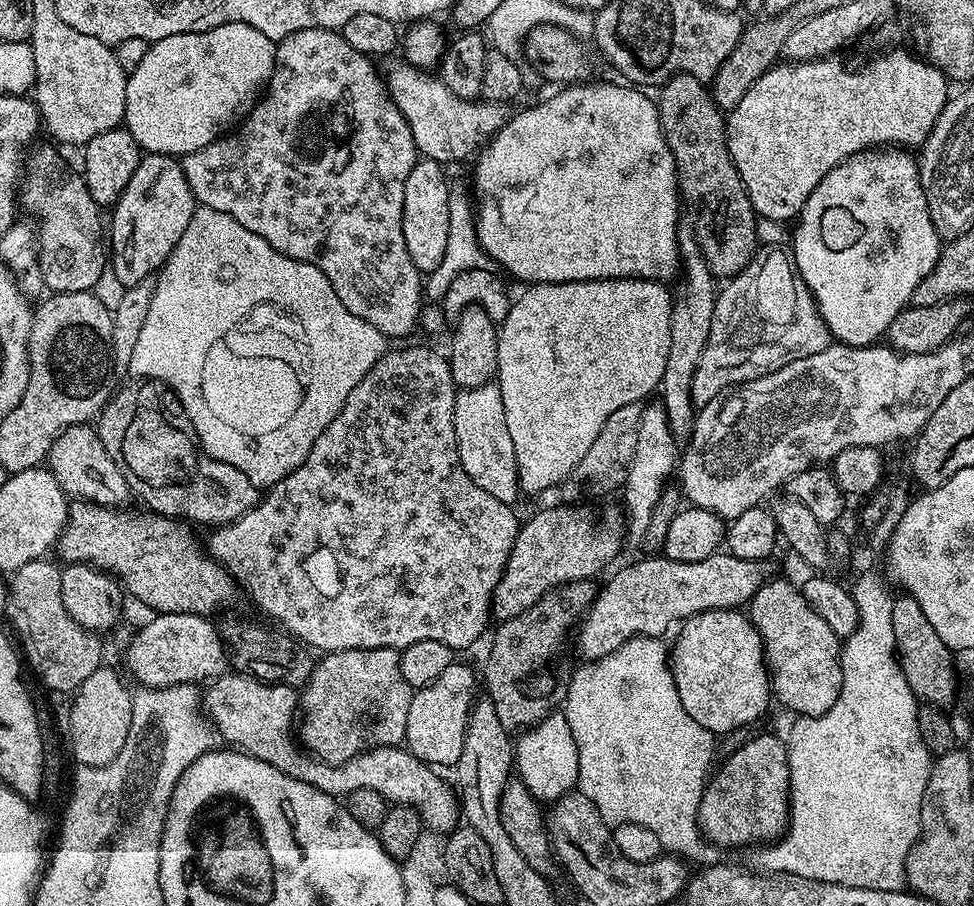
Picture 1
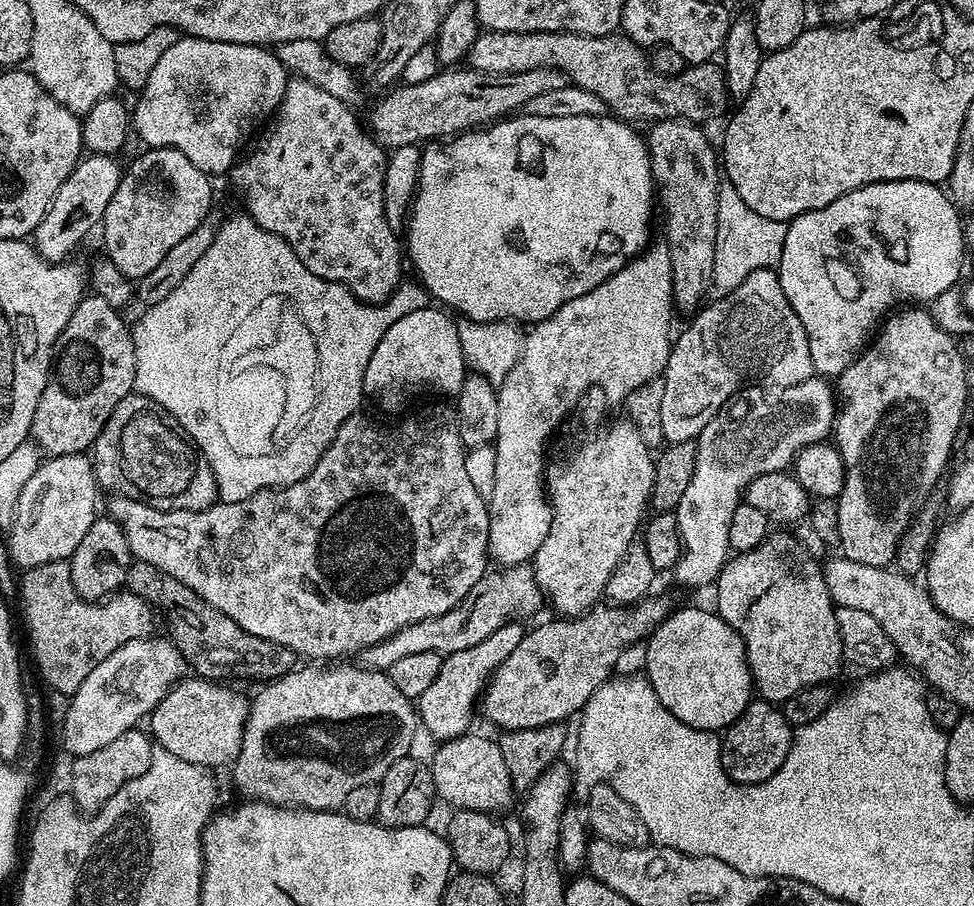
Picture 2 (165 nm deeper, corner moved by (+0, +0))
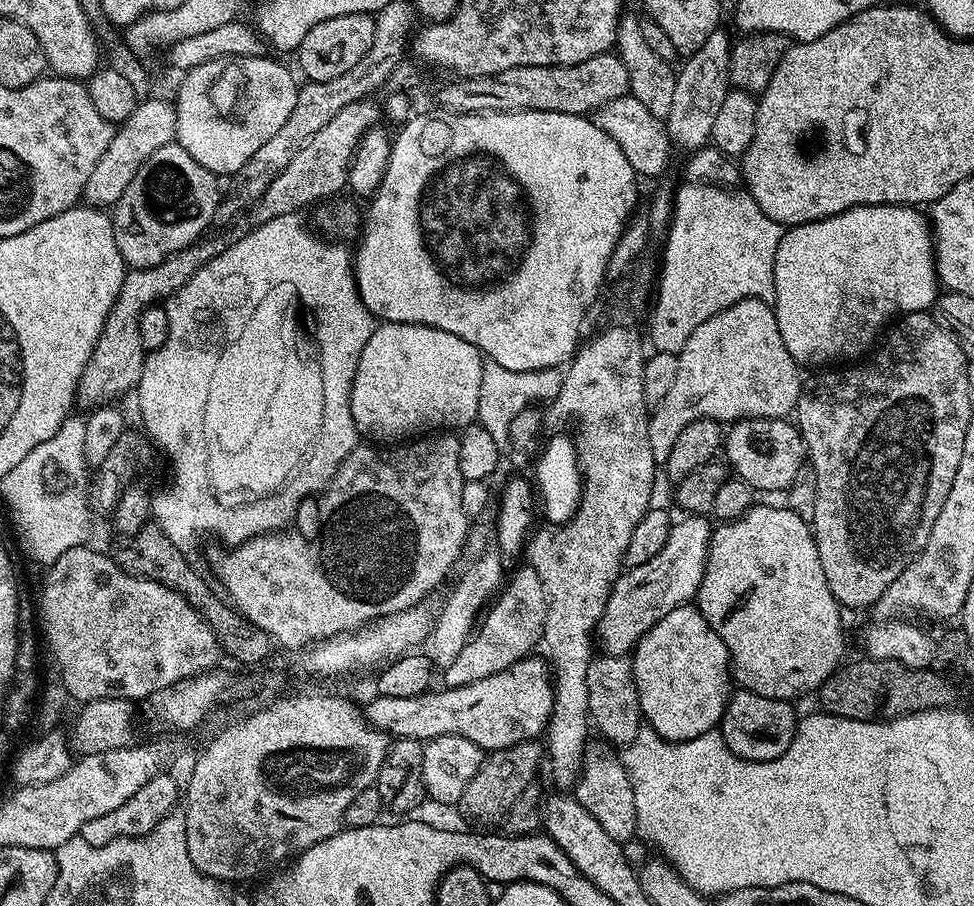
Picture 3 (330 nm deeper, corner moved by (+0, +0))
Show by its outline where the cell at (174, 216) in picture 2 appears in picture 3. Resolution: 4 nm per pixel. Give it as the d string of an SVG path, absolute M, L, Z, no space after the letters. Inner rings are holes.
M173 142L162 146L162 150L154 150L154 154L150 154L150 158L138 166L138 174L130 178L130 186L126 186L122 198L114 205L111 213L114 238L125 265L129 269L153 268L183 248L197 243L207 233L204 231L211 226L212 219L217 219L220 211L222 188L220 192L219 183L221 181L216 173L206 170L206 166L198 166L198 162L186 154L181 144Z

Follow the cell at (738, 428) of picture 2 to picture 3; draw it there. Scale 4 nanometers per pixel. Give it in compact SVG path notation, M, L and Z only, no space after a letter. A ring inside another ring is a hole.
M688 514L685 520L677 519L673 523L666 546L650 558L650 562L642 562L642 566L627 569L612 588L610 598L604 607L604 617L598 625L598 636L604 639L609 653L622 656L631 653L636 643L646 635L653 626L670 610L683 608L695 601L700 591L704 563L708 561L708 545L712 539L713 525L707 524L700 514Z

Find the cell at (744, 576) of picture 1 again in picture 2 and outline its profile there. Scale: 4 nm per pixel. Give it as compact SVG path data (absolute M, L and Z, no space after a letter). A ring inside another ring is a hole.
M649 595L631 606L613 606L600 602L580 616L552 618L556 620L548 620L537 628L529 627L522 642L518 642L518 647L507 656L506 662L502 662L502 666L498 666L498 670L492 673L482 697L482 716L484 712L485 718L499 730L521 732L547 724L568 722L572 715L575 717L583 713L588 699L617 671L615 668L620 655L640 639L641 643L670 615L667 602L656 595Z

